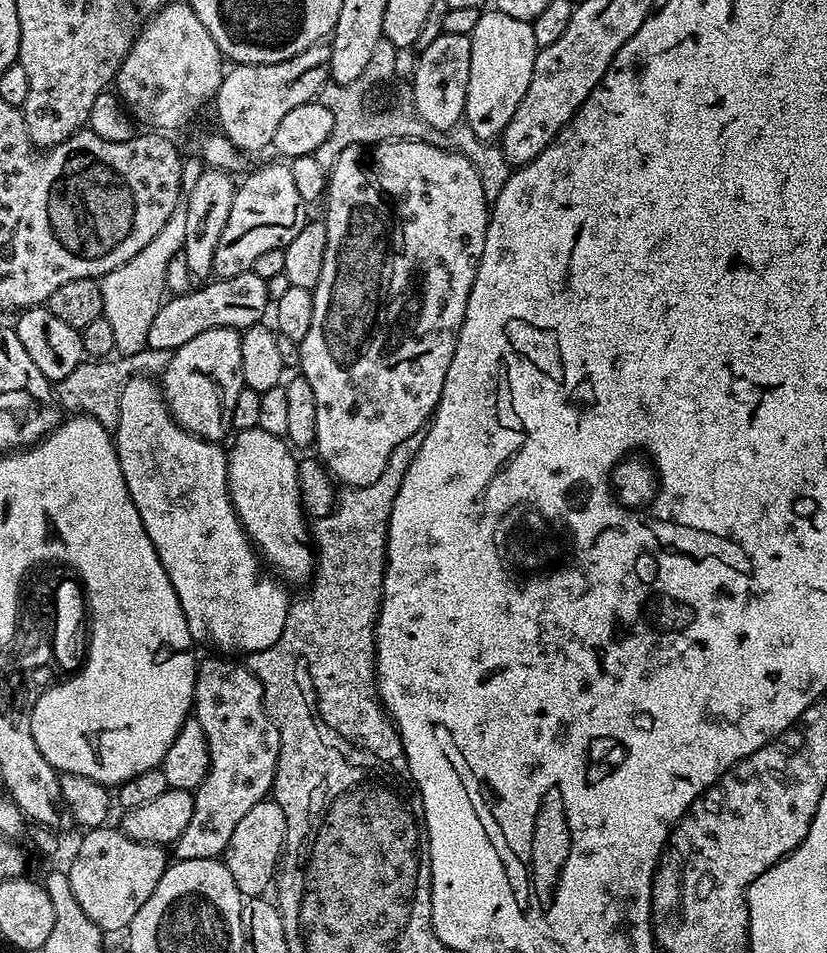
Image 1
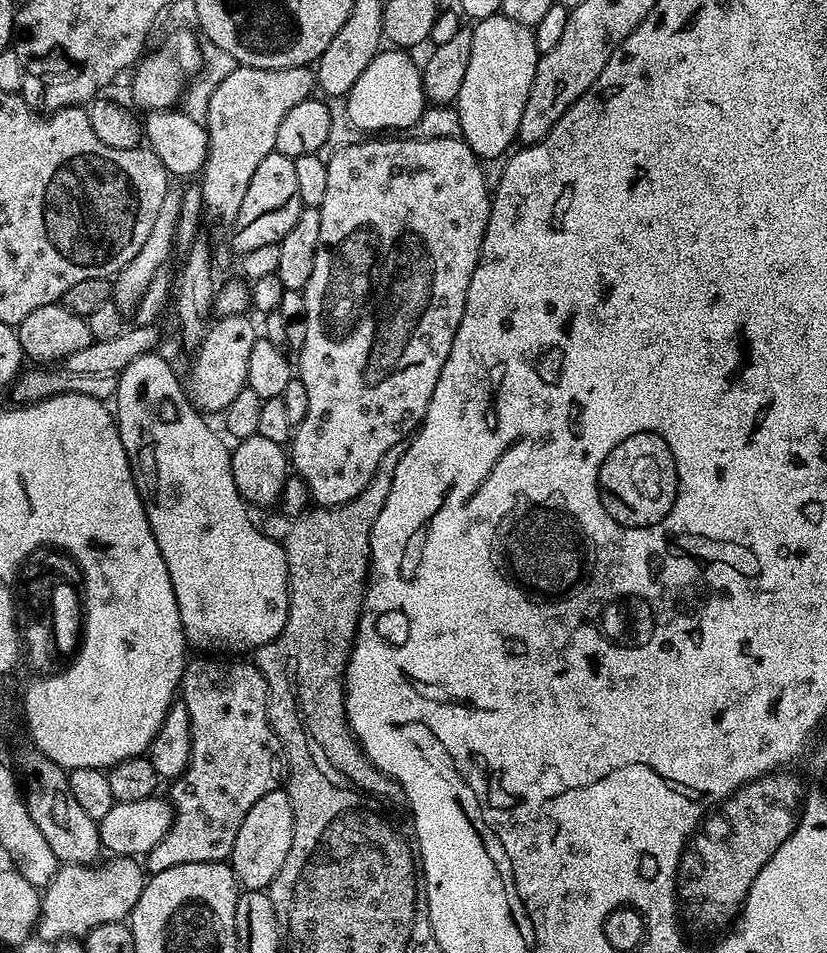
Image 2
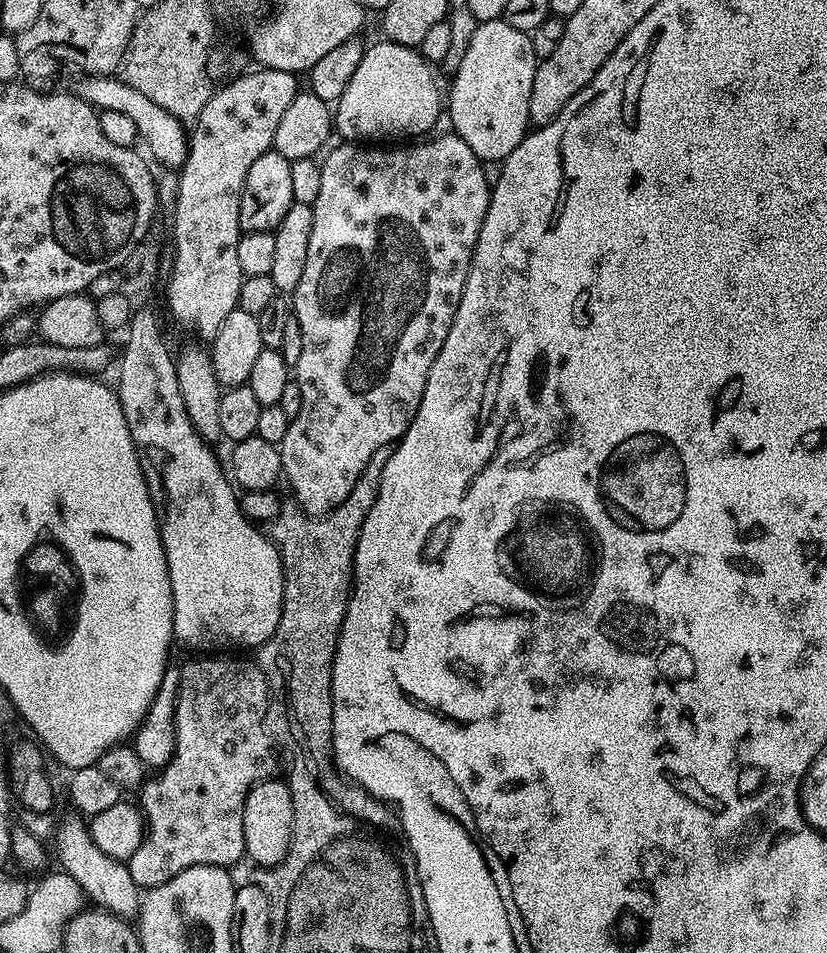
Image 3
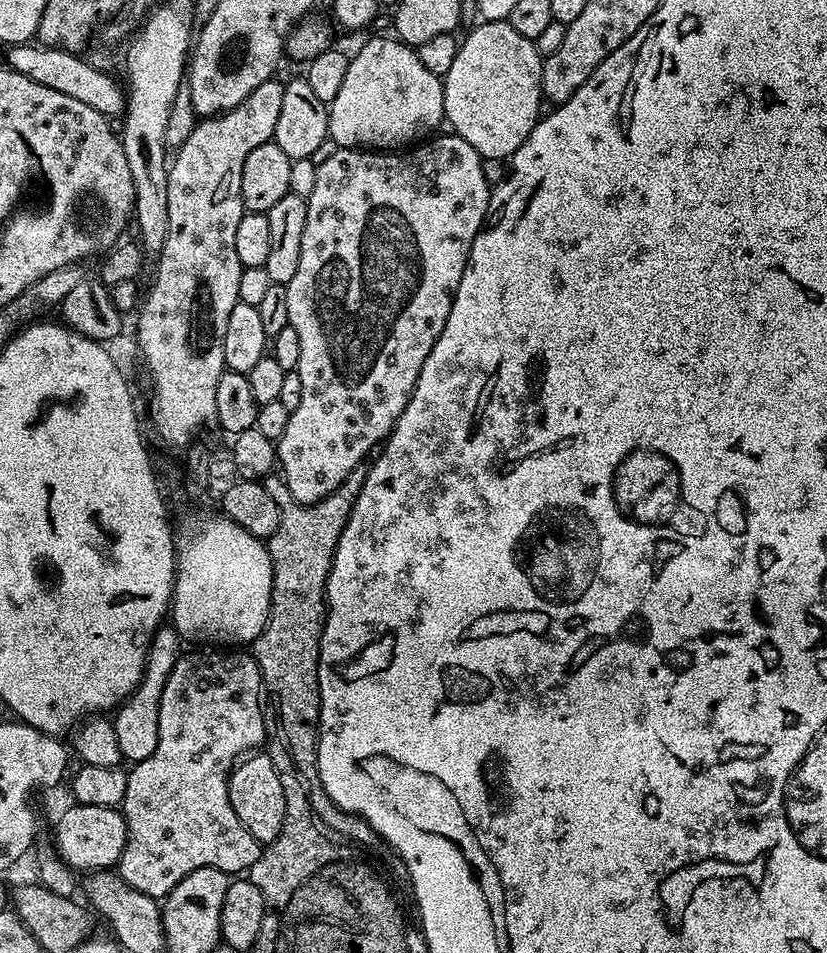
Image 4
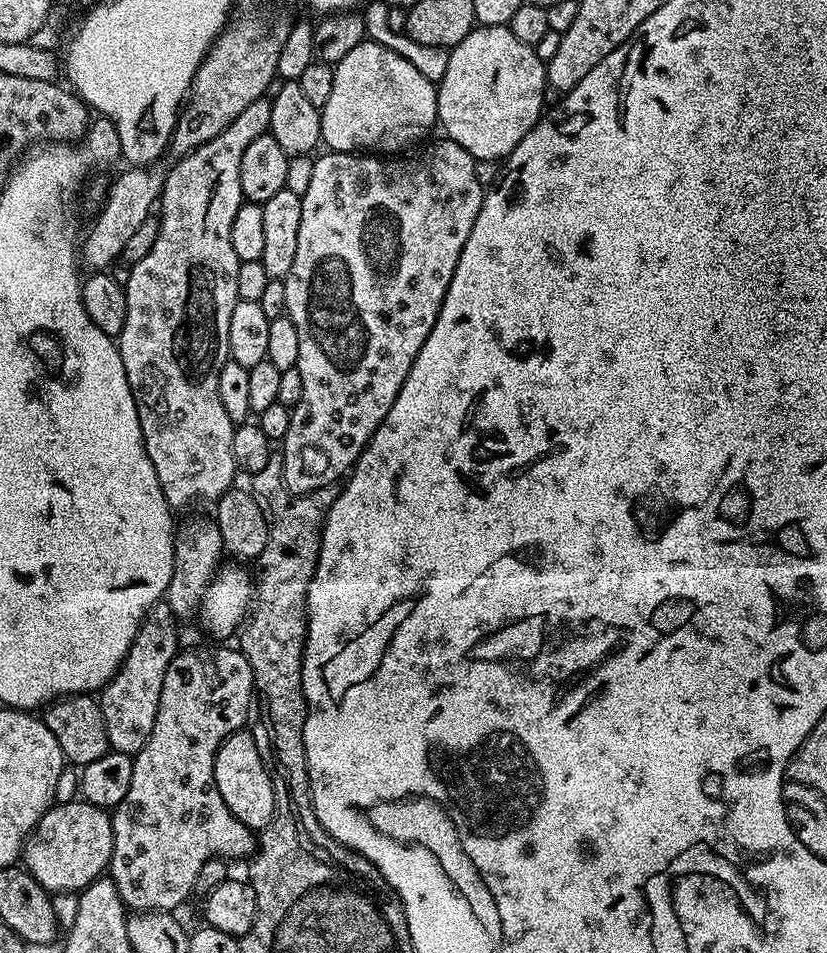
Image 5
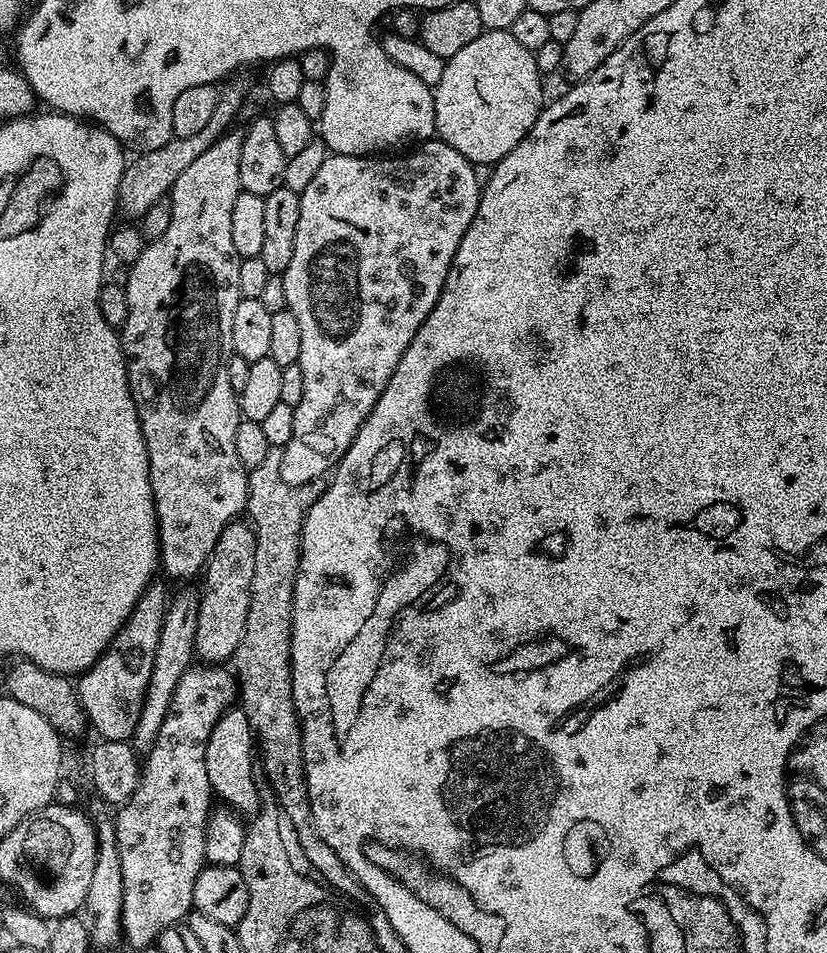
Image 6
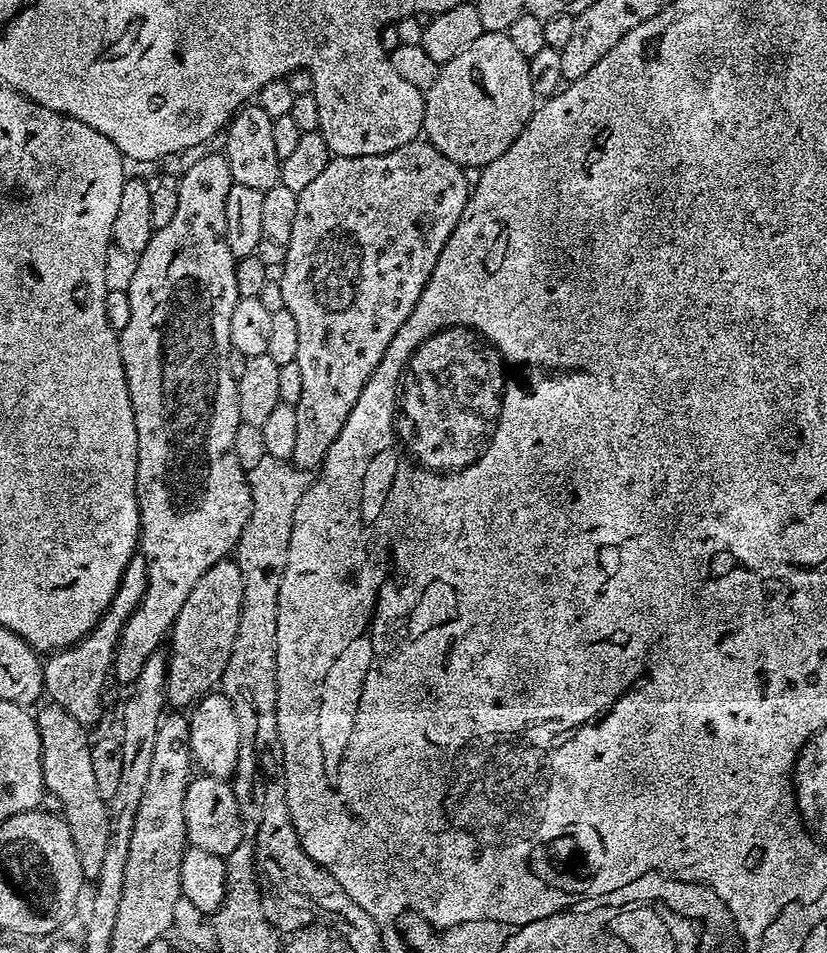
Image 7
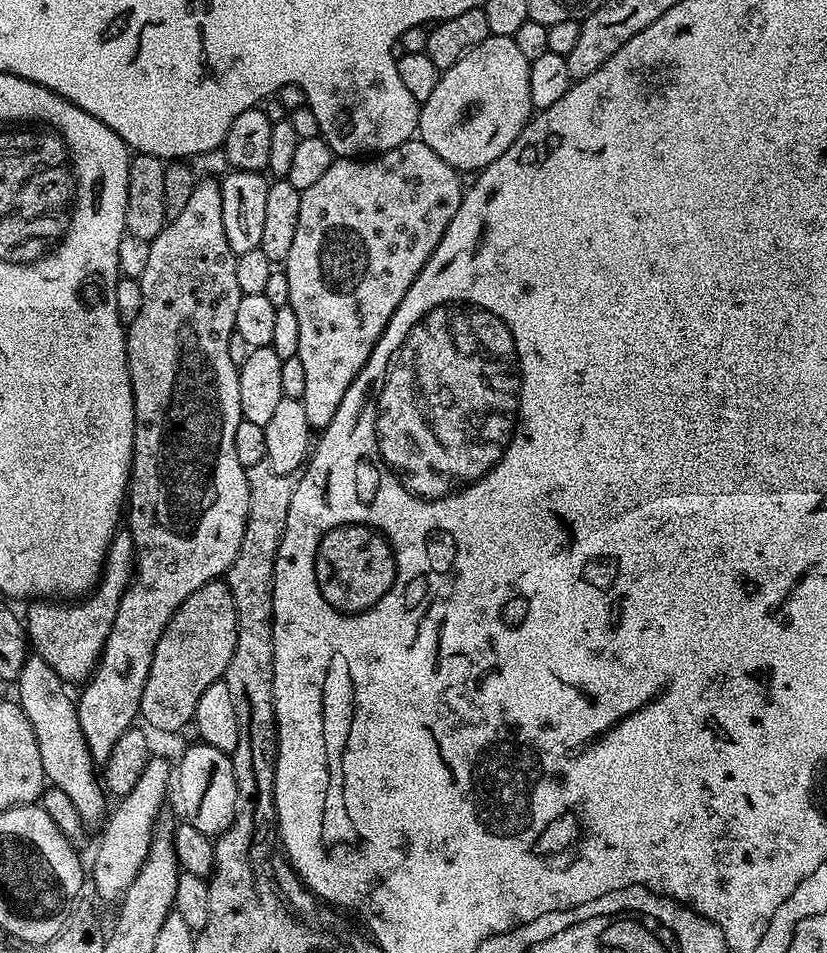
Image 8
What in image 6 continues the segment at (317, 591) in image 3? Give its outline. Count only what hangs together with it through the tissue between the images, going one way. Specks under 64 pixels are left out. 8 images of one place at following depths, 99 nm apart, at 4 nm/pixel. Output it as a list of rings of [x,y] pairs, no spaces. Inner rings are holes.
[[[269,447],[266,459],[248,473],[247,519],[256,534],[254,578],[250,586],[249,610],[245,632],[234,655],[234,675],[238,681],[238,700],[249,722],[256,722],[252,735],[274,736],[274,740],[294,726],[294,740],[300,737],[300,720],[296,716],[292,693],[292,603],[294,582],[300,569],[300,536],[310,506],[324,492],[323,479],[302,486],[290,486],[280,477],[279,448]]]

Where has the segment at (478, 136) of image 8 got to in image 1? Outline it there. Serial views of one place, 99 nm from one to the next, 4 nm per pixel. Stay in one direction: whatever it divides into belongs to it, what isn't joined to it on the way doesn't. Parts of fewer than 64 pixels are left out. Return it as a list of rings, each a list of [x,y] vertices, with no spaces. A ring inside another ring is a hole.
[[[495,10],[481,11],[471,37],[470,82],[466,86],[463,119],[478,138],[492,142],[506,130],[514,110],[518,110],[518,102],[522,102],[530,87],[538,49],[529,21],[510,18],[510,14]]]

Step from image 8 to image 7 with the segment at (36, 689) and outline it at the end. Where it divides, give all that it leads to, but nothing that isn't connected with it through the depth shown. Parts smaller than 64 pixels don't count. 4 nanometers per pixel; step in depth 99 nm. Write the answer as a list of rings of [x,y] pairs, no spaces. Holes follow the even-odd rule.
[[[48,702],[41,712],[35,713],[40,741],[44,743],[44,782],[49,793],[60,799],[64,821],[74,834],[80,848],[80,861],[85,873],[99,874],[107,847],[112,844],[113,817],[109,801],[98,790],[94,779],[93,741],[88,740],[89,729],[75,720],[66,709]]]

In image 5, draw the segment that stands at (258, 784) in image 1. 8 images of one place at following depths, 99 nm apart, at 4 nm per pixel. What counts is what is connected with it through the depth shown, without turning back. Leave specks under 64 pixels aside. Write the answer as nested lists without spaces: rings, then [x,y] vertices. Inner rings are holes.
[[[232,646],[232,648],[187,648],[177,652],[176,657],[172,659],[166,670],[166,678],[162,682],[162,698],[158,698],[158,718],[154,718],[154,730],[150,730],[150,738],[146,742],[146,746],[142,746],[142,750],[132,757],[134,774],[130,777],[130,790],[126,790],[126,798],[122,798],[122,802],[118,802],[118,806],[111,809],[110,812],[112,817],[110,879],[114,882],[114,886],[118,886],[118,894],[122,898],[125,909],[136,912],[172,912],[176,910],[176,907],[192,891],[197,891],[200,871],[202,866],[206,866],[206,862],[217,858],[223,858],[228,862],[244,859],[247,861],[258,847],[257,833],[242,822],[238,822],[238,818],[234,818],[234,814],[230,814],[230,806],[226,806],[226,802],[222,802],[222,794],[218,794],[218,786],[214,782],[214,758],[218,754],[222,742],[226,742],[226,738],[230,738],[230,734],[241,731],[247,725],[244,723],[248,720],[248,711],[251,708],[253,711],[254,708],[254,685],[250,662],[236,646]]]

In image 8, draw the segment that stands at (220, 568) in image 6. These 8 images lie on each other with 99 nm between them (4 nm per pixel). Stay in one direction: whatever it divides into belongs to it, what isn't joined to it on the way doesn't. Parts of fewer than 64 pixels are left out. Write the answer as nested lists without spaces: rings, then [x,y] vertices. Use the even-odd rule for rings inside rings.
[[[212,580],[186,598],[162,632],[140,699],[141,721],[158,732],[176,732],[189,725],[195,719],[198,699],[223,677],[236,645],[237,610],[232,591],[225,581]]]

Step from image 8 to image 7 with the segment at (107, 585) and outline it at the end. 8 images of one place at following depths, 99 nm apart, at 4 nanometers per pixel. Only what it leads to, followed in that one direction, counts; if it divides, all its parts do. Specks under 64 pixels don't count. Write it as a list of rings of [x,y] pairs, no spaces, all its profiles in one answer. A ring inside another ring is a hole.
[[[132,556],[122,576],[122,582],[108,609],[100,615],[99,622],[92,627],[77,644],[53,651],[43,661],[44,691],[61,708],[66,709],[77,722],[93,726],[104,712],[104,687],[113,675],[113,661],[120,647],[120,635],[134,610],[147,594],[148,567],[146,557]]]

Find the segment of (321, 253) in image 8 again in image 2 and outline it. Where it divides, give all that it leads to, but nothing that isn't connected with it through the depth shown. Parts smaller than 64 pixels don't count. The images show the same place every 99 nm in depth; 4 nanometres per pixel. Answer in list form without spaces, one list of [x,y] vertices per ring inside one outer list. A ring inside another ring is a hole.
[[[429,136],[412,140],[392,138],[364,138],[340,148],[327,163],[326,196],[319,206],[322,227],[318,229],[318,250],[314,254],[314,270],[310,282],[304,287],[306,306],[306,342],[298,349],[298,378],[306,386],[310,406],[306,418],[295,425],[290,441],[290,464],[295,475],[304,480],[308,495],[319,507],[334,508],[354,499],[374,478],[386,450],[404,444],[419,428],[430,406],[430,398],[438,386],[442,366],[450,354],[454,334],[462,322],[470,278],[480,261],[482,242],[492,209],[490,189],[484,180],[481,157],[475,156],[462,138],[455,136]]]

